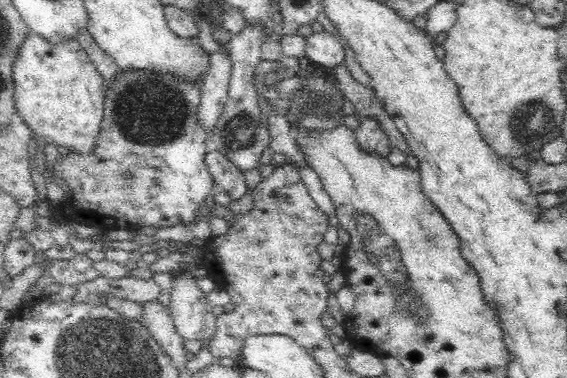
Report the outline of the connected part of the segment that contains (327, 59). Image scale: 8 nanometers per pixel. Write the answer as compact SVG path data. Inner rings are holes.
M311 32L306 36L305 60L323 65L323 67L337 67L345 64L345 45L336 37L327 33Z

